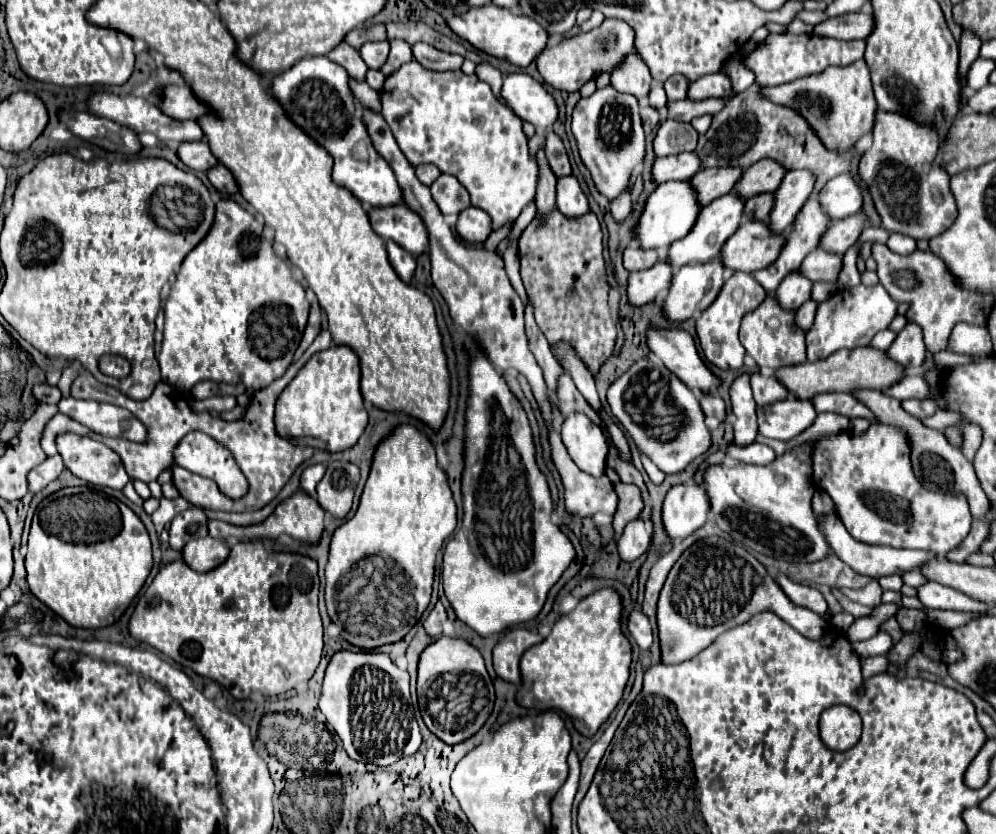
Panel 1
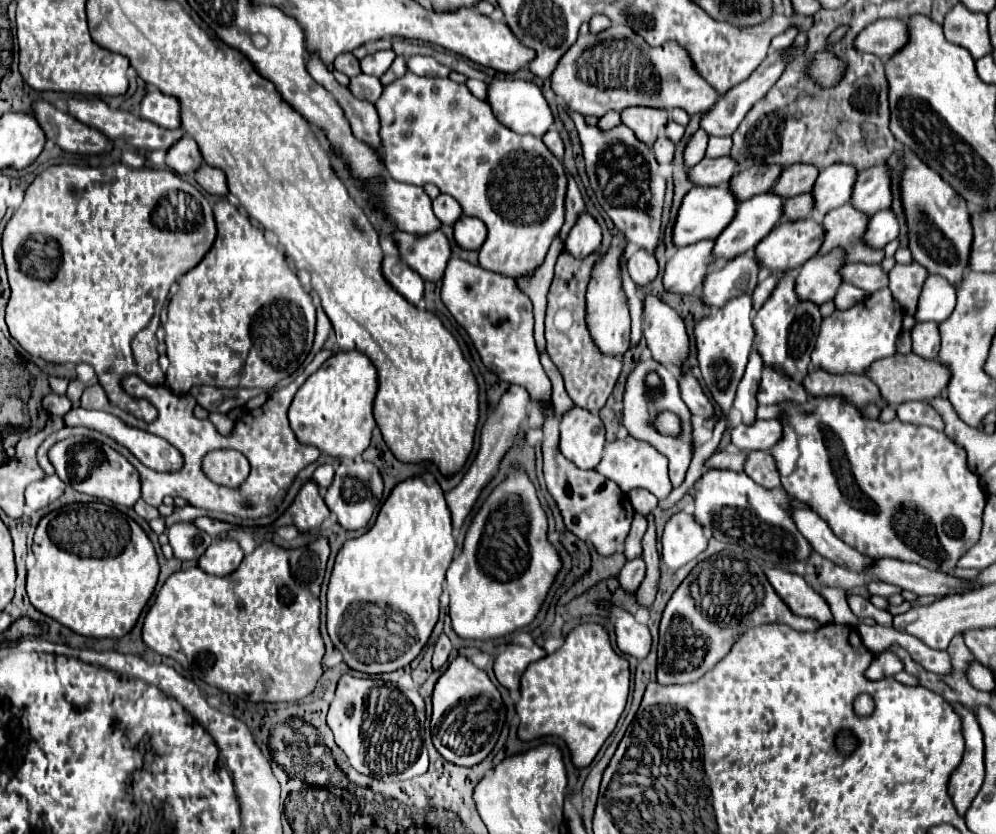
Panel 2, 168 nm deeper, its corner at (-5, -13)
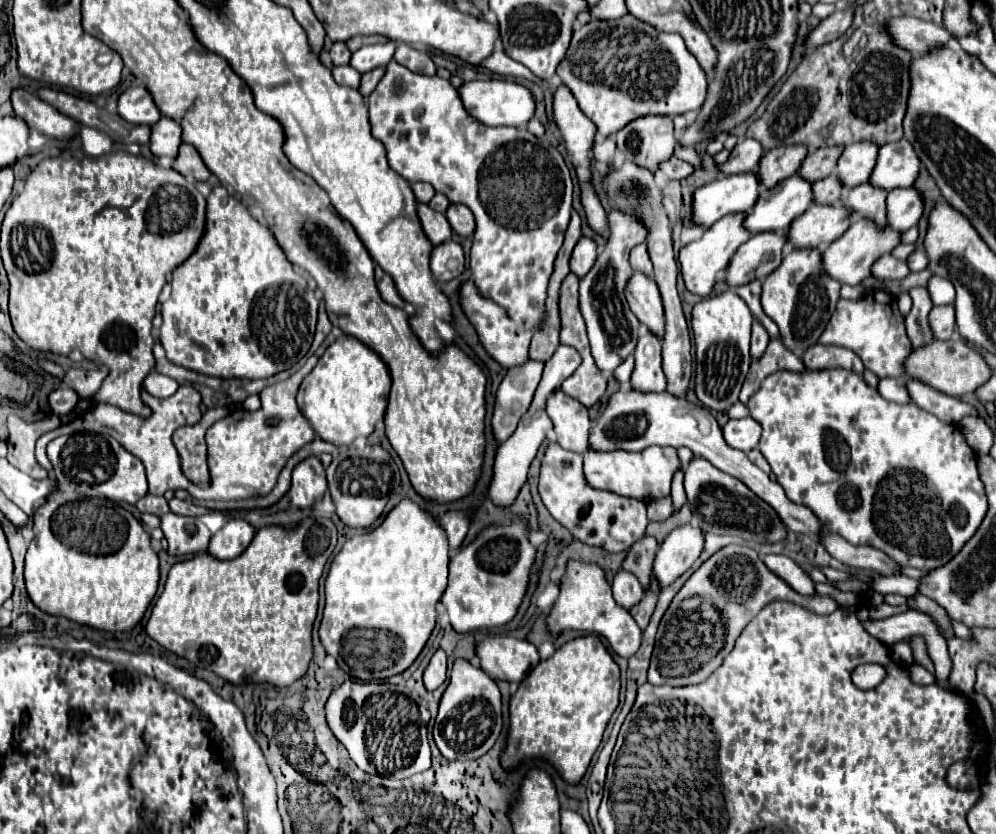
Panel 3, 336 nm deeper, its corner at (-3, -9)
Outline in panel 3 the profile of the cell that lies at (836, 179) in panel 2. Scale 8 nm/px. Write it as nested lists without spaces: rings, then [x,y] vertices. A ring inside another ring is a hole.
[[[867,141],[855,143],[845,147],[837,161],[837,177],[845,189],[851,189],[855,185],[867,183],[867,177],[871,175],[871,169],[875,165],[875,153],[879,147],[869,145]]]

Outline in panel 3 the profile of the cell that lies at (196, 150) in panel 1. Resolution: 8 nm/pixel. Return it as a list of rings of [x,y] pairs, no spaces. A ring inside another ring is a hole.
[[[161,117],[159,123],[155,123],[151,133],[151,153],[155,157],[159,155],[169,155],[175,157],[179,153],[179,145],[183,143],[181,139],[181,125],[169,117]]]

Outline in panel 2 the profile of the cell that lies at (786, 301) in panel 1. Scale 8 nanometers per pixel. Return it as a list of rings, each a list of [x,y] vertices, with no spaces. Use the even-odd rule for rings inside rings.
[[[833,249],[827,255],[817,255],[807,261],[797,275],[797,295],[817,305],[833,299],[841,285],[839,271],[845,267],[845,259],[845,249]]]

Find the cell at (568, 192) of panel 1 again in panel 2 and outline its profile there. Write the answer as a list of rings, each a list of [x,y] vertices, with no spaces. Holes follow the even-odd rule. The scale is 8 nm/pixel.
[[[583,213],[567,237],[565,251],[569,251],[569,255],[573,257],[587,257],[587,253],[597,251],[599,245],[601,245],[601,227],[589,213]]]

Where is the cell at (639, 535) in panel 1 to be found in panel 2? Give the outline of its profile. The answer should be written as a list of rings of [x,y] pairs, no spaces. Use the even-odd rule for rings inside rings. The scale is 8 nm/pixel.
[[[643,559],[627,561],[619,573],[619,583],[627,593],[637,593],[643,577],[645,577],[645,561]]]

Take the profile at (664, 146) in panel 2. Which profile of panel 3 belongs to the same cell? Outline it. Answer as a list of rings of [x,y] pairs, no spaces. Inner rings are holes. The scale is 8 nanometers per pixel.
[[[673,155],[671,159],[667,159],[665,163],[659,165],[659,171],[665,173],[669,179],[677,179],[677,181],[679,181],[679,179],[691,175],[691,173],[693,173],[693,167],[691,167],[689,163],[685,163],[685,161],[677,159],[677,157]]]

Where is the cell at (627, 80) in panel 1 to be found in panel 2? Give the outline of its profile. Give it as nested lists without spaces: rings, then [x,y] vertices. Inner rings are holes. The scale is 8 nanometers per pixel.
[[[629,107],[621,113],[621,123],[625,123],[625,127],[633,129],[635,137],[641,143],[653,147],[653,143],[659,139],[661,131],[669,123],[669,115],[665,109]]]

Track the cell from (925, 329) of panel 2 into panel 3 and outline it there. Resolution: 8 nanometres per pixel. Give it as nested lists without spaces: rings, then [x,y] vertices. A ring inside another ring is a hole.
[[[953,305],[933,307],[929,313],[929,327],[935,341],[949,341],[955,331],[955,309]]]

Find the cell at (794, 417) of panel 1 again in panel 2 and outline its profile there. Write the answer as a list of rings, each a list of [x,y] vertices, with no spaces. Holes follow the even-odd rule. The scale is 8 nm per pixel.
[[[777,419],[755,421],[753,425],[739,423],[731,431],[731,443],[737,449],[771,449],[781,439],[781,423]]]

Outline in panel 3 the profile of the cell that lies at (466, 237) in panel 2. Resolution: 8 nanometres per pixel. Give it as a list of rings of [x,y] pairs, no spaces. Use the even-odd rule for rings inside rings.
[[[449,205],[447,221],[451,229],[461,237],[471,237],[475,233],[475,217],[465,205]]]

